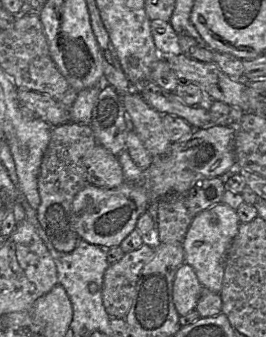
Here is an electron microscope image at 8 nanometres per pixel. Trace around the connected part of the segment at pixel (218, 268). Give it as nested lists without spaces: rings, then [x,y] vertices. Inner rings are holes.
[[[221,201],[193,217],[183,240],[184,263],[192,266],[200,284],[214,293],[222,290],[227,253],[239,224],[236,210]]]

